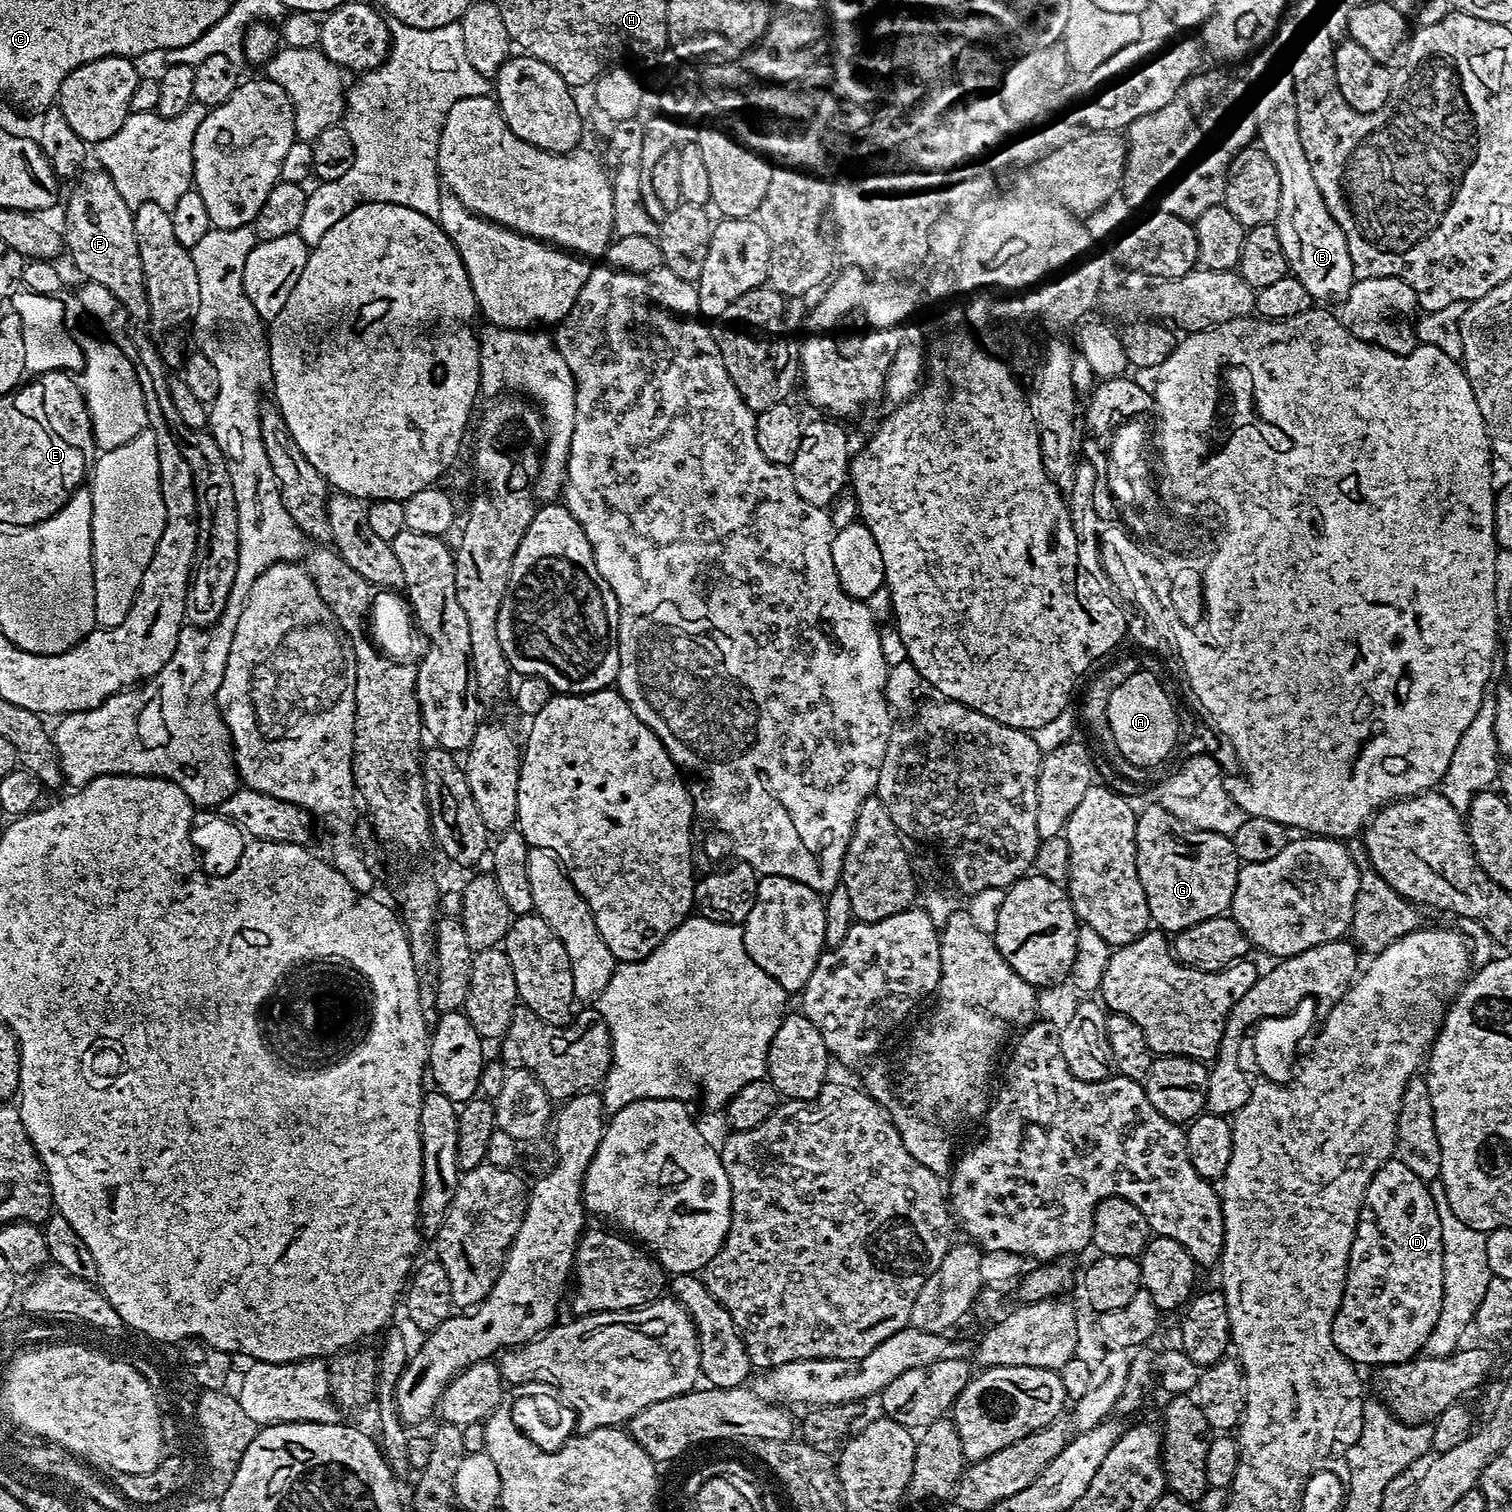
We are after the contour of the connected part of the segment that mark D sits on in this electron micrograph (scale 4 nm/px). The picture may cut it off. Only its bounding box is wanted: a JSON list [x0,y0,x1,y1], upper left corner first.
[1334,1158,1442,1366]

